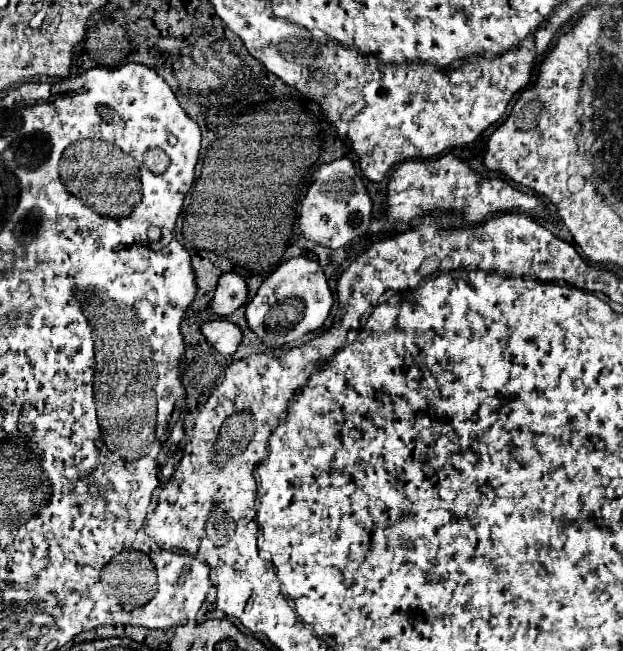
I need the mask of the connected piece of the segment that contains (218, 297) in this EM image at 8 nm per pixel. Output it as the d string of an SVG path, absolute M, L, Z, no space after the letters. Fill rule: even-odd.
M226 272L218 280L218 286L216 286L214 298L208 304L208 310L220 318L228 316L246 302L246 296L248 296L248 288L244 278L234 272Z

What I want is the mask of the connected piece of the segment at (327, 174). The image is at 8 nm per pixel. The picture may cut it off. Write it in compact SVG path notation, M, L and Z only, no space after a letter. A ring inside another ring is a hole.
M340 158L328 164L322 164L312 178L310 188L301 201L298 224L302 236L326 248L342 248L352 242L356 236L366 234L372 214L372 200L368 190L362 184L362 178L356 174L354 164L348 158Z

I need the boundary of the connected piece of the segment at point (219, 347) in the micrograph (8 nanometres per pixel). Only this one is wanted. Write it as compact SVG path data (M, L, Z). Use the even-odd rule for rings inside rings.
M212 320L212 322L204 322L200 326L206 342L220 354L224 356L230 356L236 352L240 340L242 340L242 332L238 326L234 326L232 322L228 320Z

